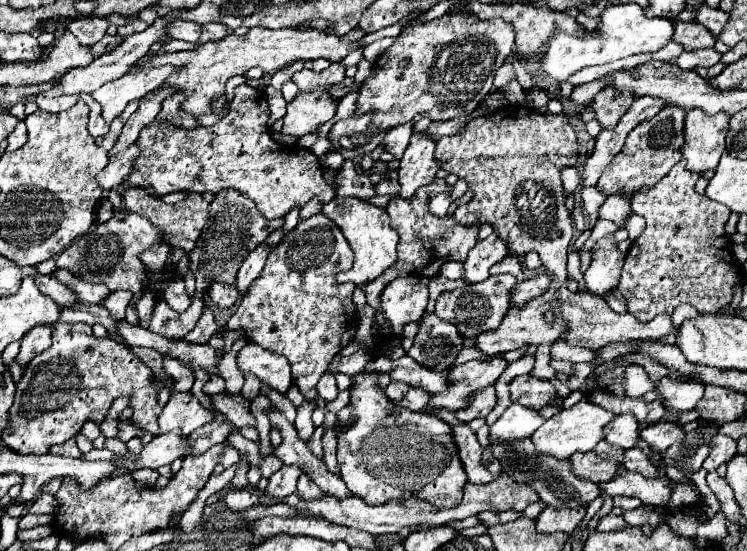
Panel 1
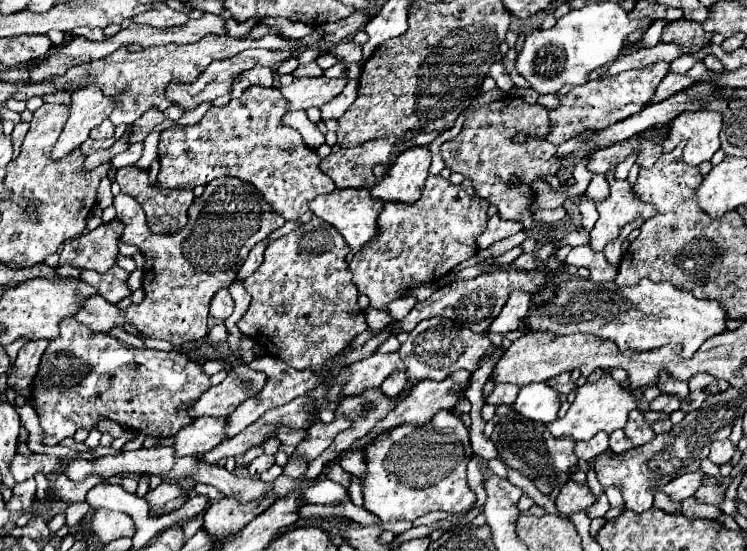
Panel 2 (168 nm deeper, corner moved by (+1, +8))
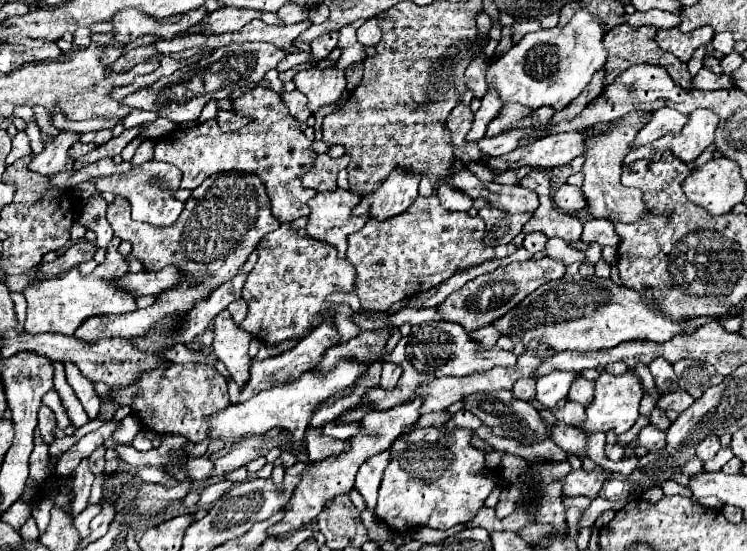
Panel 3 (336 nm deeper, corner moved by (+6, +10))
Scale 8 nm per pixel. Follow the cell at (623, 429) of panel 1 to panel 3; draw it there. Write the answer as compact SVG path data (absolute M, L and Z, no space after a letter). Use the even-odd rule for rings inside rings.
M646 425L640 433L638 433L638 445L646 447L648 451L658 451L666 447L666 433L656 429L654 425Z

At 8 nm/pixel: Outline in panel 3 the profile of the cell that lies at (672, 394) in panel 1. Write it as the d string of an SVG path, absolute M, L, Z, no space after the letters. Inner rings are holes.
M658 357L658 359L652 361L648 367L650 367L652 375L654 375L656 389L658 389L662 395L678 389L678 379L676 379L676 375L674 375L674 371L672 371L672 365L670 365L666 359Z

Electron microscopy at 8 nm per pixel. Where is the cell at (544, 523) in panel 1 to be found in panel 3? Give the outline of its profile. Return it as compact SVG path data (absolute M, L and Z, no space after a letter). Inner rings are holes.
M596 467L592 471L584 471L584 469L572 469L566 479L564 479L564 497L578 497L578 495L586 495L590 499L598 497L600 487L604 485L606 475L602 467Z

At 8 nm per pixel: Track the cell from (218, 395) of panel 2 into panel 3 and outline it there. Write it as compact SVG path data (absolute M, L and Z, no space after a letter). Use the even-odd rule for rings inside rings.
M324 321L320 327L316 327L308 337L304 337L292 351L286 351L282 355L276 355L276 357L270 357L270 359L264 359L264 361L252 361L250 365L250 381L248 385L240 391L240 401L248 401L250 397L254 397L256 393L260 393L260 389L268 389L268 385L280 385L284 381L294 381L296 377L300 377L300 373L308 371L308 369L314 369L324 353L330 349L330 347L336 347L340 345L340 333L336 331L336 325L332 325L332 321Z

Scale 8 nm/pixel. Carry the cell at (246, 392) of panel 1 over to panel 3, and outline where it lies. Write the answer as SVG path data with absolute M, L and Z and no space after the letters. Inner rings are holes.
M236 299L232 305L228 305L228 311L232 313L236 325L240 325L246 319L246 315L248 315L248 305L246 305L244 299Z

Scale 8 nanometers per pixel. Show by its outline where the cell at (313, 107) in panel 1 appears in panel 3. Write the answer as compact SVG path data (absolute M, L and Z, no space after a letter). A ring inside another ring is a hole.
M312 67L300 71L292 79L296 89L308 97L308 109L316 113L320 107L336 103L346 87L346 77L342 69L320 69Z

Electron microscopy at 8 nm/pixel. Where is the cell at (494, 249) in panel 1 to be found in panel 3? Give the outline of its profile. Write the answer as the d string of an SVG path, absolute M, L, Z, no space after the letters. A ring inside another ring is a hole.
M482 207L478 215L486 223L486 233L484 233L486 245L508 245L520 233L526 221L532 219L532 213L512 215L500 209L492 209L492 207Z

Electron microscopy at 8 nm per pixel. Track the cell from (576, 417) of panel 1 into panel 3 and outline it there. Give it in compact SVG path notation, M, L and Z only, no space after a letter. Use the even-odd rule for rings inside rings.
M606 371L600 373L600 377L596 381L596 397L594 397L592 405L586 407L584 429L586 431L608 431L608 429L614 429L616 435L628 431L640 417L638 407L640 407L642 397L644 397L642 383L632 371L626 371L624 375L610 375Z

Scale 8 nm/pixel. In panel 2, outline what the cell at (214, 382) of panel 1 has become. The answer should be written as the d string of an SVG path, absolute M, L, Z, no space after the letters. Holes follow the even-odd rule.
M65 317L59 323L59 337L49 341L49 347L41 357L39 371L31 383L29 403L39 415L43 445L57 445L65 437L73 437L79 427L91 431L99 423L99 419L117 421L123 427L135 429L151 437L171 437L181 427L185 427L185 423L193 421L183 411L183 405L199 399L199 395L209 387L209 375L205 375L199 363L193 363L193 359L189 359L185 353L133 349L107 333L89 331L85 325L75 321L75 317Z

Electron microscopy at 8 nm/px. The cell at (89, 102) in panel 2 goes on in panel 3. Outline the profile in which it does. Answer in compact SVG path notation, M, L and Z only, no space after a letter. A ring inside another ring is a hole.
M62 131L52 143L48 143L44 147L44 151L40 155L34 155L34 159L30 161L30 169L44 175L44 177L52 177L56 173L70 171L74 165L74 159L68 155L68 149L78 139L80 139L78 133Z

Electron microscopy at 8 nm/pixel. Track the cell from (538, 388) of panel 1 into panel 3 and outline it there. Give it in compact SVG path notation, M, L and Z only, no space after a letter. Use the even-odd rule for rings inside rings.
M578 377L574 383L572 383L572 389L568 393L568 399L570 401L576 401L580 405L590 405L592 399L594 399L594 381L588 381L584 377Z

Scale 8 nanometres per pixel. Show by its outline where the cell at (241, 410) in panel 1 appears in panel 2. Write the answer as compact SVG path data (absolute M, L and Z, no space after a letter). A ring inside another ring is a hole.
M279 428L275 433L275 437L281 441L281 443L285 443L285 445L297 445L303 437L305 437L305 433L303 433L303 429L301 431L293 431L293 429Z

